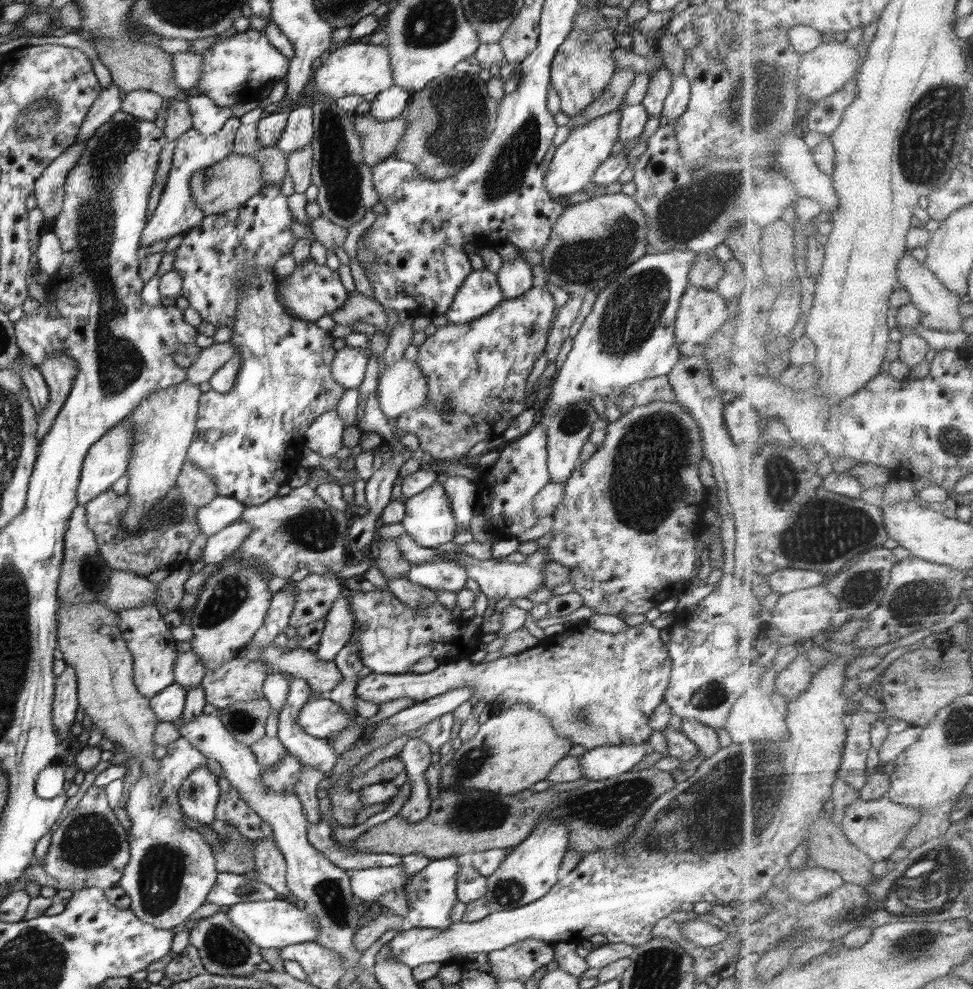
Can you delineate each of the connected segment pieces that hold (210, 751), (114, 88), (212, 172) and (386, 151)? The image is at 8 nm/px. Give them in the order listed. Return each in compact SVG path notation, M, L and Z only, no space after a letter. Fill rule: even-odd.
M202 713L193 719L180 723L174 722L181 738L198 749L206 759L216 760L222 768L226 781L238 789L240 799L264 821L272 827L275 845L285 858L286 883L293 900L304 901L305 908L312 913L320 925L319 936L315 940L319 945L338 953L344 960L343 967L347 970L355 966L362 952L353 947L353 934L360 928L361 907L354 893L347 871L329 861L324 853L316 850L307 839L309 821L300 799L295 795L278 794L268 790L260 780L261 767L250 747L242 746L224 726L216 713Z
M114 81L107 88L101 89L98 98L92 103L81 124L75 144L86 142L92 138L96 130L120 110L120 91L120 87Z
M232 152L224 160L192 173L189 180L191 197L205 215L217 215L240 208L249 198L262 190L264 182L260 178L260 172L260 163L255 158Z
M368 113L356 114L353 125L361 138L363 161L369 167L393 156L407 127L403 117L378 122Z

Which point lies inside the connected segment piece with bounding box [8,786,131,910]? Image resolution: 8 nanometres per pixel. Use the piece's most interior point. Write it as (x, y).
(89, 849)

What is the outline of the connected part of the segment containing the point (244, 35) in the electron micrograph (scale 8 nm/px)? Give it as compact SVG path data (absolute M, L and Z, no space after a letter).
M248 29L232 37L220 39L203 56L200 80L196 88L209 96L218 106L228 108L248 101L259 102L259 94L268 82L282 80L287 76L289 58L272 46L265 31Z

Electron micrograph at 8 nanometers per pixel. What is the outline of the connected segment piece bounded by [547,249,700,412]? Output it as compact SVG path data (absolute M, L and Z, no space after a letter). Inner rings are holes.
M686 249L647 252L640 260L628 267L616 282L598 293L592 311L588 314L576 337L573 338L574 345L564 360L562 369L559 372L552 372L551 393L547 402L550 410L558 412L560 408L572 402L592 402L596 396L606 402L608 394L614 388L626 388L643 380L667 376L673 370L681 355L676 346L676 340L674 340L674 321L682 295L690 285L688 284L688 273L697 255L700 254Z

